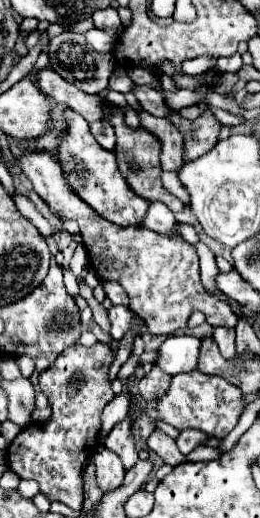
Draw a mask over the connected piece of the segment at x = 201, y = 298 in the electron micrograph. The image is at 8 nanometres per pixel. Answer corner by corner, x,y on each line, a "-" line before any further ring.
26,153
18,159
22,173
32,181
34,191
50,205
56,217
64,221
76,221
80,225
80,235
90,257
90,265
96,271
100,281
118,281
128,297
130,309
134,309
152,335
174,335
186,327
186,321
192,311
202,311
206,321
214,327
234,327
238,317
232,313
230,305
218,301
200,283
200,267
194,245
186,243
180,235
164,237
152,233
144,227
118,227
100,217
90,205
80,201
72,187
68,185
60,163
54,161
48,153

